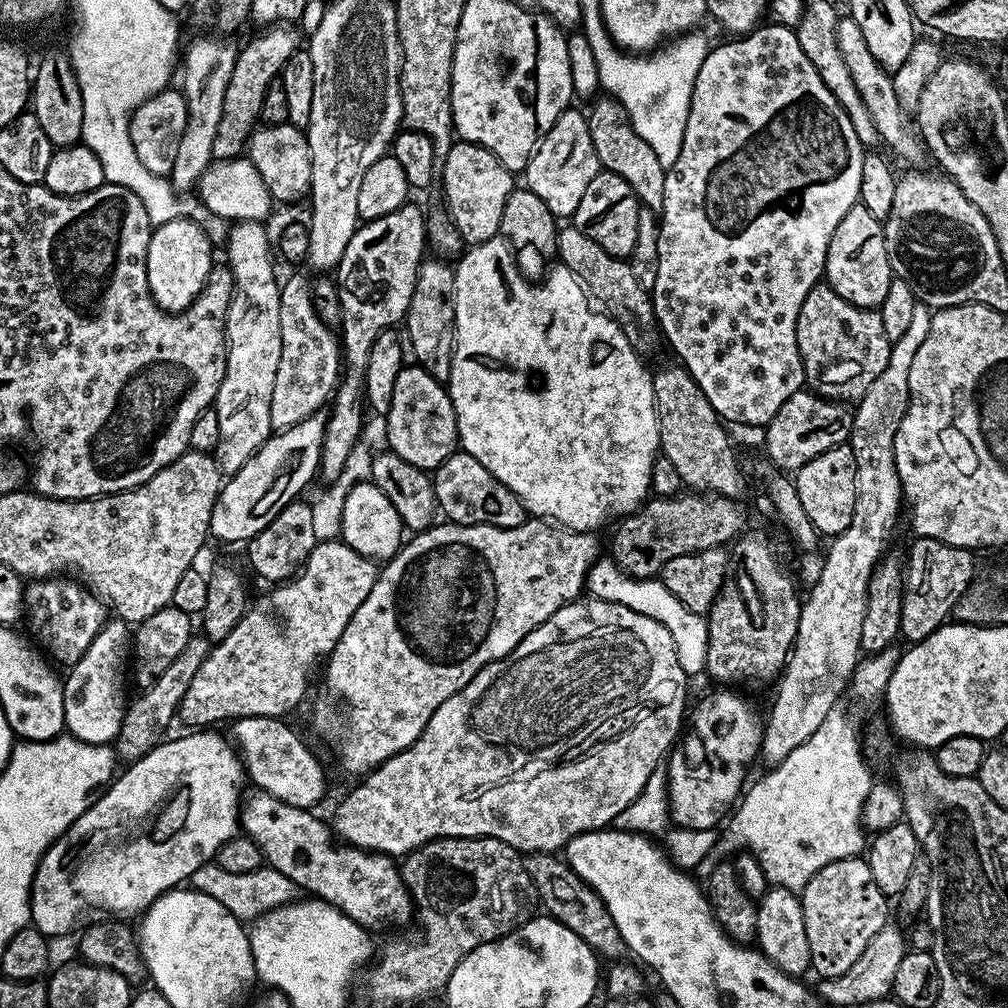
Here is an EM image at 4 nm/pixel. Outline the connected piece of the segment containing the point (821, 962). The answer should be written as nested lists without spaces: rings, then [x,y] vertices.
[[[851,856],[838,862],[830,862],[830,866],[822,866],[822,870],[818,870],[818,874],[814,874],[810,882],[806,882],[799,898],[806,922],[806,939],[810,942],[811,971],[817,972],[817,977],[820,978],[846,974],[846,970],[850,970],[850,966],[858,962],[862,950],[866,950],[870,938],[874,938],[874,934],[878,934],[878,930],[882,930],[882,926],[890,920],[889,897],[882,890],[878,890],[878,882],[874,882],[874,874],[870,874],[870,866],[864,858]]]

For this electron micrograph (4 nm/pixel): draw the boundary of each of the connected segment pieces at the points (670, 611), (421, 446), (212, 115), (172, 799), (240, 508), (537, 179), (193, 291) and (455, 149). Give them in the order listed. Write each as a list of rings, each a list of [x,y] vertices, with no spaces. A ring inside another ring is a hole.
[[[611,558],[597,559],[586,577],[586,588],[595,599],[614,602],[634,610],[638,614],[646,614],[646,618],[654,618],[666,630],[670,630],[670,638],[674,638],[674,646],[678,654],[678,666],[689,678],[696,678],[699,672],[706,669],[706,650],[708,649],[708,622],[704,616],[694,614],[666,590],[666,586],[658,578],[635,580],[625,575]]]
[[[413,366],[400,369],[394,382],[394,398],[386,415],[388,447],[410,465],[435,470],[457,451],[456,411],[448,396],[448,389],[425,368]]]
[[[204,36],[201,40],[196,40],[188,49],[183,49],[182,64],[184,60],[184,88],[182,95],[186,105],[186,117],[184,128],[179,133],[174,145],[174,162],[170,179],[173,188],[177,193],[192,192],[197,187],[200,176],[208,165],[213,162],[212,151],[214,150],[214,134],[218,134],[218,122],[222,118],[222,102],[226,98],[226,85],[230,82],[230,74],[234,74],[234,62],[236,61],[237,45],[232,45],[228,40],[215,40],[212,36]]]
[[[192,730],[187,734],[189,736],[180,736],[177,740],[165,739],[157,744],[155,748],[151,748],[142,758],[131,761],[125,767],[128,769],[124,773],[121,771],[89,803],[88,809],[48,847],[46,854],[40,859],[40,864],[36,867],[36,873],[32,879],[31,923],[43,936],[49,938],[64,936],[67,932],[74,931],[73,933],[75,933],[77,930],[83,930],[91,925],[107,921],[112,917],[128,918],[124,916],[134,915],[133,917],[135,917],[137,914],[143,913],[144,909],[149,908],[163,892],[170,892],[173,888],[181,887],[190,880],[199,867],[215,861],[220,847],[226,842],[230,842],[230,838],[234,838],[241,831],[240,810],[242,807],[242,795],[240,796],[240,791],[243,790],[244,784],[246,785],[246,769],[241,753],[237,751],[233,741],[227,735],[224,735],[225,737],[219,736],[216,730]]]
[[[318,411],[313,416],[307,416],[302,422],[269,436],[268,441],[237,472],[231,473],[223,481],[210,518],[211,535],[225,540],[228,544],[236,544],[239,540],[241,542],[252,540],[262,529],[270,526],[270,522],[274,522],[274,518],[284,509],[285,504],[290,504],[297,499],[301,495],[300,491],[311,482],[312,476],[314,480],[317,475],[325,427],[325,413]]]
[[[569,106],[556,119],[554,126],[540,137],[540,143],[528,159],[528,167],[522,176],[528,179],[525,180],[526,187],[550,206],[553,216],[571,218],[574,210],[578,210],[578,202],[582,202],[586,186],[600,171],[600,159],[598,154],[594,154],[594,142],[590,142],[588,117],[576,106]]]
[[[177,218],[159,225],[152,237],[146,240],[146,263],[148,266],[148,285],[154,302],[164,312],[181,312],[186,310],[198,298],[210,270],[214,266],[212,260],[212,244],[208,236],[192,220]]]
[[[467,142],[453,143],[442,161],[444,199],[449,219],[457,227],[463,243],[471,246],[500,235],[502,209],[514,187],[514,174],[490,150]]]

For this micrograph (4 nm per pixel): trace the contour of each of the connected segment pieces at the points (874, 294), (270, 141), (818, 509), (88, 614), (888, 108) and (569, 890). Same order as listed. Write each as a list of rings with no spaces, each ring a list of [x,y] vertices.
[[[859,202],[849,210],[846,218],[842,218],[842,222],[838,222],[838,230],[834,230],[834,238],[830,238],[823,279],[838,295],[846,298],[846,302],[859,308],[879,309],[886,298],[886,290],[890,290],[894,277],[890,258],[886,258],[883,223]]]
[[[290,123],[260,126],[253,131],[246,145],[246,157],[262,176],[273,201],[288,204],[312,191],[312,159],[305,129]]]
[[[845,442],[818,454],[806,466],[794,473],[794,483],[798,490],[798,498],[806,510],[806,518],[814,522],[817,533],[821,537],[835,538],[850,526],[850,518],[854,518],[854,450],[851,443]]]
[[[76,578],[32,580],[24,590],[24,607],[28,628],[36,635],[35,643],[57,665],[71,666],[78,663],[106,623],[104,601]]]
[[[841,18],[838,22],[838,46],[846,58],[846,66],[854,78],[854,86],[858,86],[858,94],[862,94],[862,102],[866,102],[866,110],[870,110],[870,118],[874,118],[874,126],[878,126],[878,134],[881,141],[892,147],[896,156],[909,160],[909,165],[916,166],[923,156],[926,156],[926,149],[913,125],[906,117],[906,110],[898,102],[896,87],[887,68],[883,68],[870,54],[866,46],[866,38],[862,38],[862,30],[858,30],[858,22],[851,18]]]
[[[534,852],[524,856],[524,868],[534,882],[543,911],[552,919],[574,930],[578,938],[582,938],[592,947],[597,957],[608,962],[623,961],[629,955],[629,950],[622,934],[618,934],[618,926],[614,926],[614,918],[610,918],[607,906],[600,895],[584,883],[567,863],[563,864],[560,858],[550,852]]]

